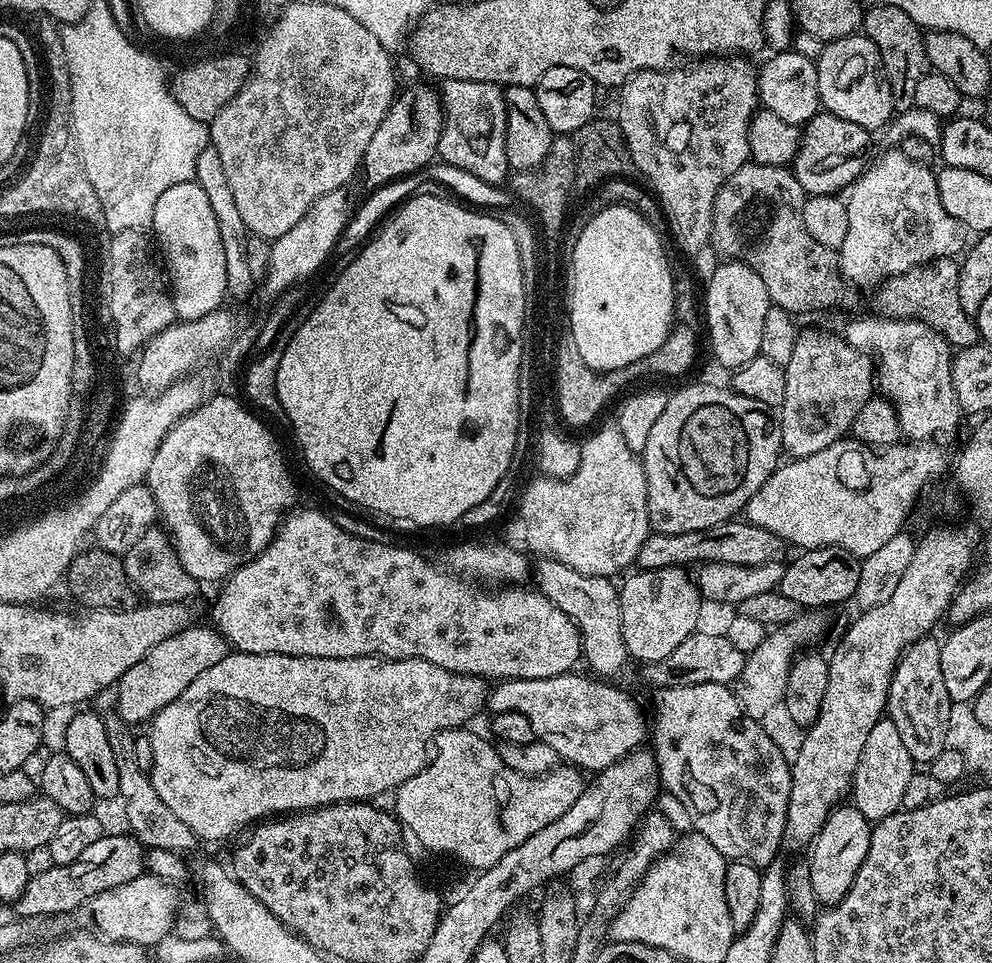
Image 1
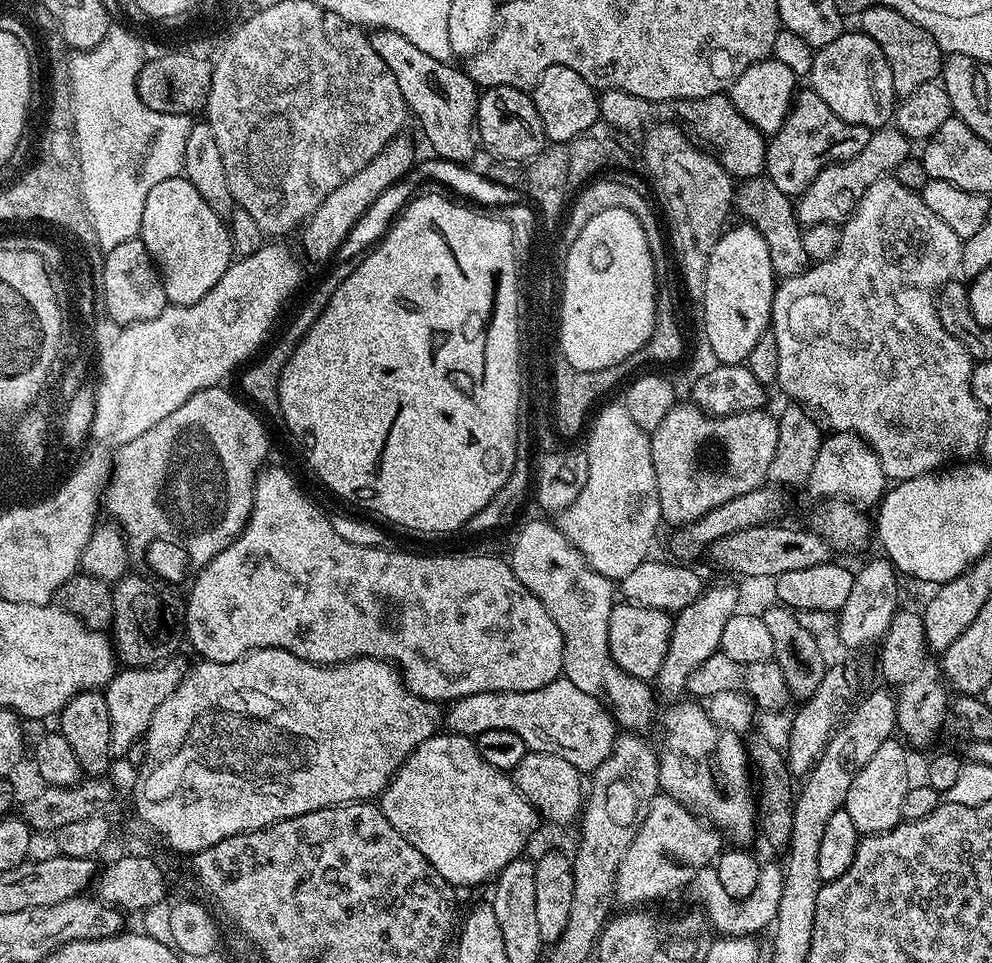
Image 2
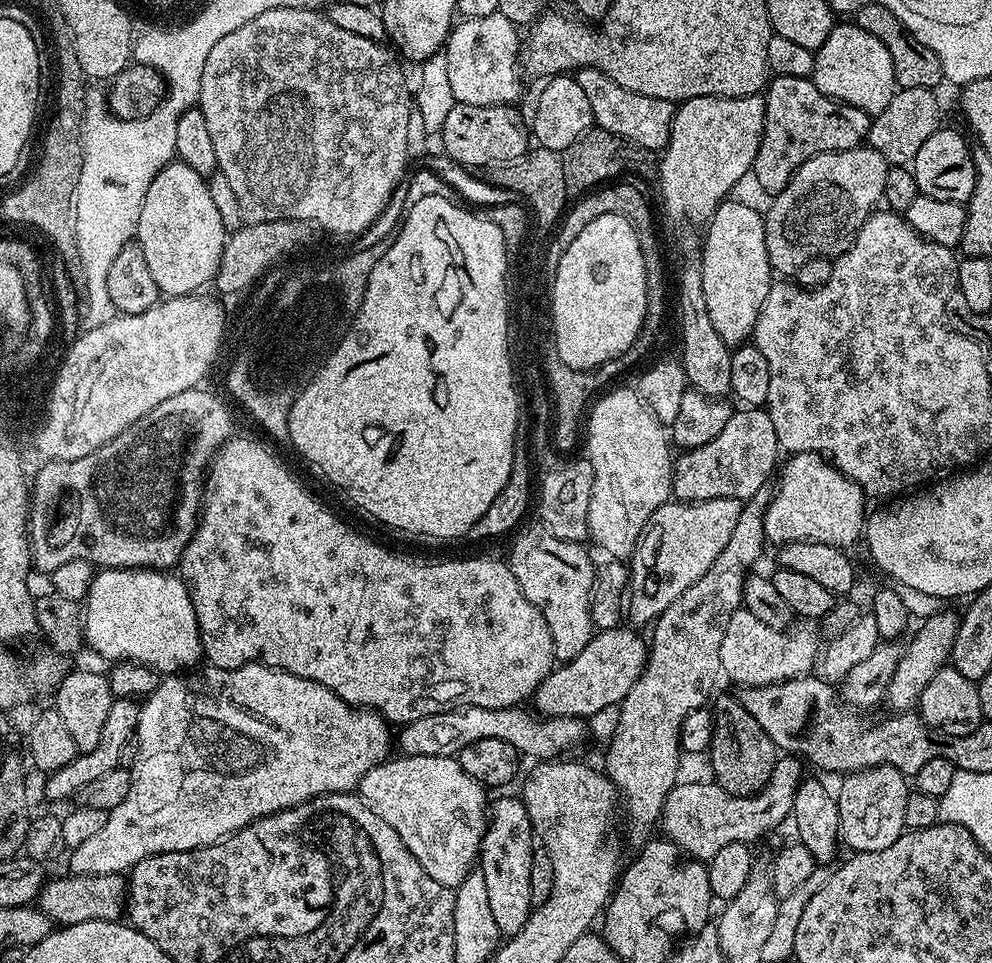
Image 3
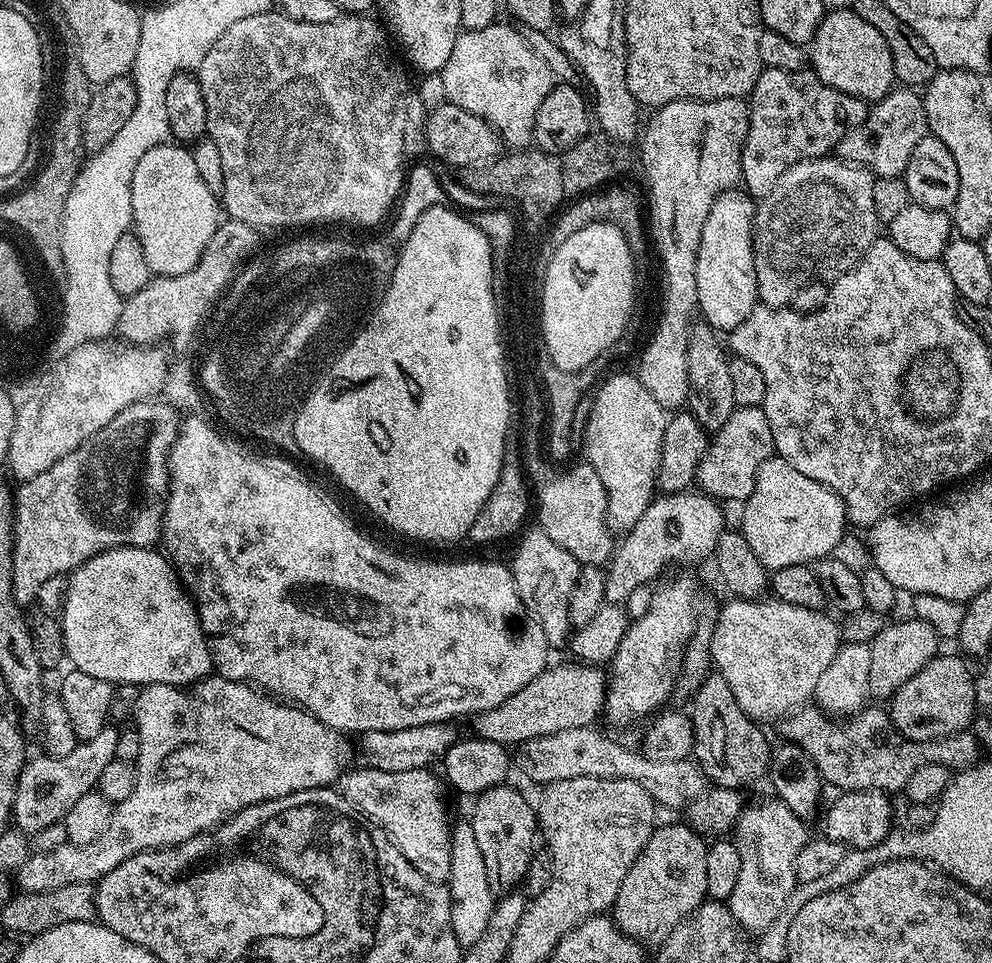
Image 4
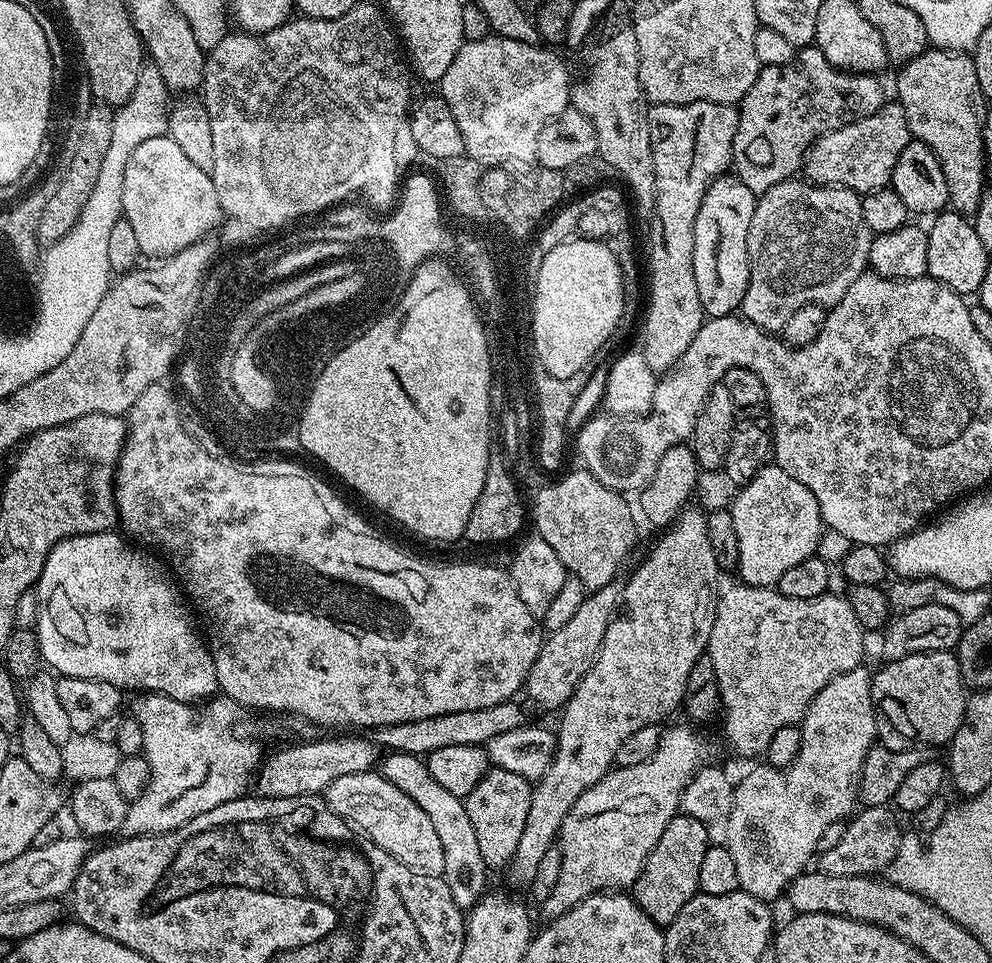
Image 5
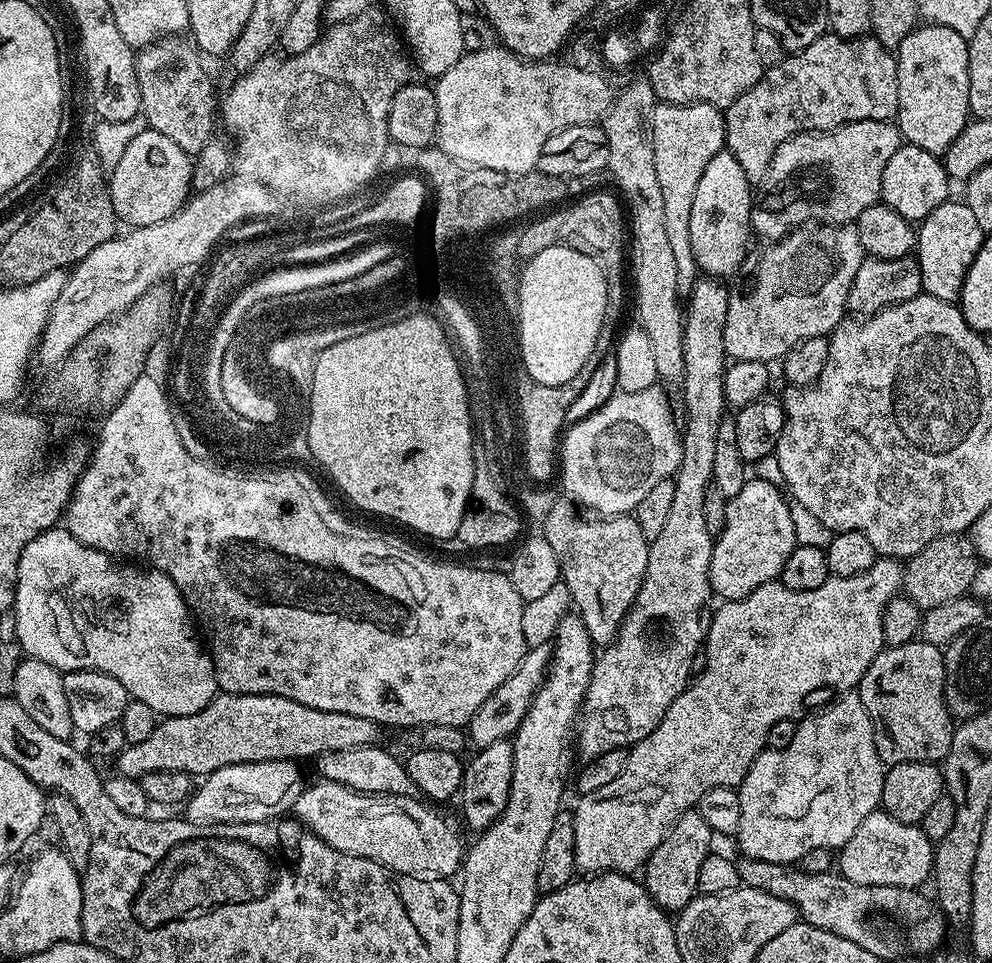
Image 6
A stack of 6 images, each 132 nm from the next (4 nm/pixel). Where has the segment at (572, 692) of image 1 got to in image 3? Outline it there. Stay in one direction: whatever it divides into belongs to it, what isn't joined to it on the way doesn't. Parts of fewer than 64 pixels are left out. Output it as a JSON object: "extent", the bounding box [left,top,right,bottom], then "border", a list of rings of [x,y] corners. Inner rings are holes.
{"extent":[398,706,585,762],"border":[[[466,706],[451,708],[438,714],[426,714],[399,729],[398,748],[406,756],[459,757],[460,751],[470,746],[470,742],[478,742],[478,738],[502,738],[502,742],[510,742],[516,747],[516,751],[525,757],[537,756],[535,758],[537,761],[547,762],[553,758],[563,757],[570,753],[568,751],[571,748],[576,748],[583,742],[585,724],[583,719],[574,716],[537,718],[526,709],[524,706],[515,708]]]}

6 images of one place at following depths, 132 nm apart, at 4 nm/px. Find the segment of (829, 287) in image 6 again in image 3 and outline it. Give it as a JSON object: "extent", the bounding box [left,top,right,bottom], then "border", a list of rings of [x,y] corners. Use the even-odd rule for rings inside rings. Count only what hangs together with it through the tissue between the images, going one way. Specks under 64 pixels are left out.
{"extent":[763,146,889,278],"border":[[[867,146],[823,152],[807,160],[789,184],[771,197],[772,205],[763,213],[766,254],[773,273],[792,278],[810,258],[841,256],[856,241],[856,232],[877,211],[889,167],[885,156]]]}

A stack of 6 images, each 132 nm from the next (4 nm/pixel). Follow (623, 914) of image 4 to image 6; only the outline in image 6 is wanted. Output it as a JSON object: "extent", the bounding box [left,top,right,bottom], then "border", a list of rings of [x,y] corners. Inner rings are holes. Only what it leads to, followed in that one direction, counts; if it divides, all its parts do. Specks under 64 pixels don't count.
{"extent":[642,810,713,914],"border":[[[698,810],[683,812],[666,838],[662,838],[658,850],[650,854],[642,869],[644,889],[659,908],[669,914],[678,914],[698,894],[698,873],[702,862],[706,862],[713,851],[712,839],[713,830]]]}

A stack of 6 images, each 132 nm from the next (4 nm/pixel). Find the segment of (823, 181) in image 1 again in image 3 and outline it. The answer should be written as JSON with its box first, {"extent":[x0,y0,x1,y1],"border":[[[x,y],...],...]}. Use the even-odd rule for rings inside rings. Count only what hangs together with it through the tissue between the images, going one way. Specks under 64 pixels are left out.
{"extent":[751,75,872,194],"border":[[[773,75],[763,93],[766,118],[762,142],[752,163],[751,175],[767,194],[781,192],[792,176],[810,158],[823,152],[841,152],[859,148],[867,141],[872,117],[849,104],[838,102],[822,90],[809,77]]]}

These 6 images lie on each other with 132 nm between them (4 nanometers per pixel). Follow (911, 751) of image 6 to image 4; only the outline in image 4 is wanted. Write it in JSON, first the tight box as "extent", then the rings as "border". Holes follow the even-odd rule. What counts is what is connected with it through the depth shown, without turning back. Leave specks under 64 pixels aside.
{"extent":[887,654,976,740],"border":[[[937,654],[914,678],[907,680],[887,705],[892,725],[908,740],[941,740],[943,736],[967,732],[976,716],[976,682],[963,655]]]}

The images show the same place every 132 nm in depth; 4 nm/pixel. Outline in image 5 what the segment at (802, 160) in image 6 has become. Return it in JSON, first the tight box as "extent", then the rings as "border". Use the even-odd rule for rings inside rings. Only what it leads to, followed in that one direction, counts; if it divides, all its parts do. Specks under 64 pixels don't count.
{"extent":[802,102,913,194],"border":[[[886,102],[874,114],[818,137],[804,157],[802,172],[813,184],[830,184],[861,194],[873,192],[891,185],[898,157],[913,139],[906,110],[898,102]]]}

